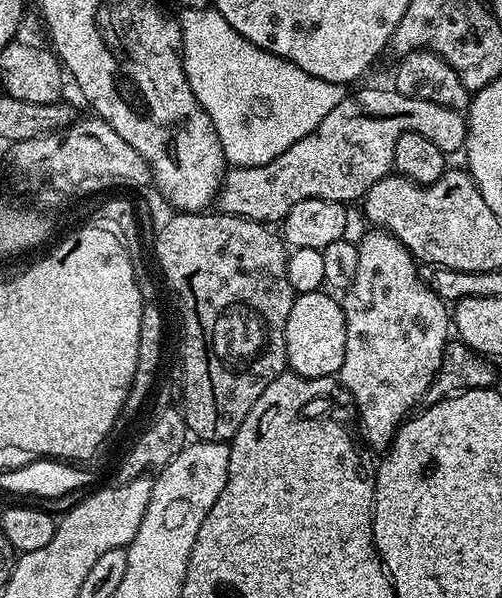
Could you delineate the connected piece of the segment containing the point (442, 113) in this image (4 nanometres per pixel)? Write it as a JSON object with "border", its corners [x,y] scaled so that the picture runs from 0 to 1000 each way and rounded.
{"border":[[[725,145],[711,159],[695,157],[681,169],[673,169],[673,177],[657,182],[657,189],[649,189],[649,196],[641,196],[641,202],[624,219],[610,222],[610,229],[602,229],[602,236],[586,236],[586,242],[578,242],[578,249],[570,249],[570,256],[546,263],[546,269],[538,269],[530,276],[514,276],[512,279],[462,279],[460,284],[448,291],[440,304],[436,321],[426,334],[428,344],[448,360],[472,360],[474,363],[504,366],[528,376],[550,376],[574,361],[578,349],[586,349],[586,343],[594,343],[594,336],[639,333],[641,336],[673,336],[687,343],[701,343],[707,333],[709,338],[723,334],[725,324],[729,324],[747,306],[761,303],[771,293],[783,291],[785,242],[793,242],[793,229],[801,229],[819,219],[833,222],[841,229],[849,229],[849,236],[865,236],[865,242],[873,242],[873,249],[880,249],[886,261],[900,263],[906,253],[910,253],[910,256],[922,254],[924,237],[932,227],[932,201],[924,186],[906,186],[888,176],[873,176],[865,169],[841,169],[833,162],[809,162],[803,156],[787,149],[763,152],[757,145]]]}

